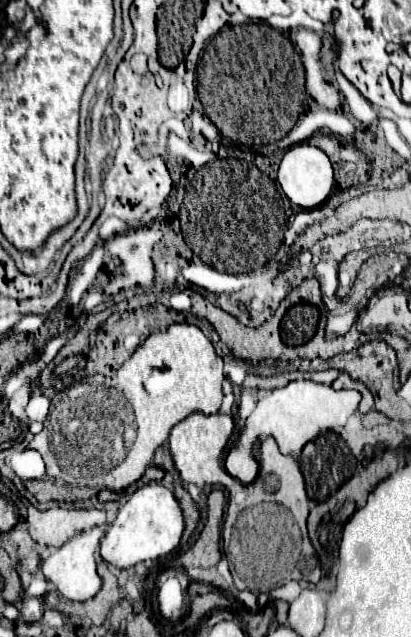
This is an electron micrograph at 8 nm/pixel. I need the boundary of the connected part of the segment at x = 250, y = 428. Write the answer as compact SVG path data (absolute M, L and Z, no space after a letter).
M308 379L290 381L286 387L266 391L260 397L252 415L246 419L242 433L238 437L238 443L230 449L230 453L226 457L228 473L232 477L236 477L238 481L242 481L244 485L252 483L256 473L258 473L258 463L252 457L252 447L258 439L264 439L268 435L272 435L276 439L280 453L292 455L294 459L298 459L302 447L308 441L316 439L320 433L324 433L328 429L346 425L348 417L358 409L358 403L360 403L360 393L356 389L334 391L330 385L314 383L314 381L308 381Z

